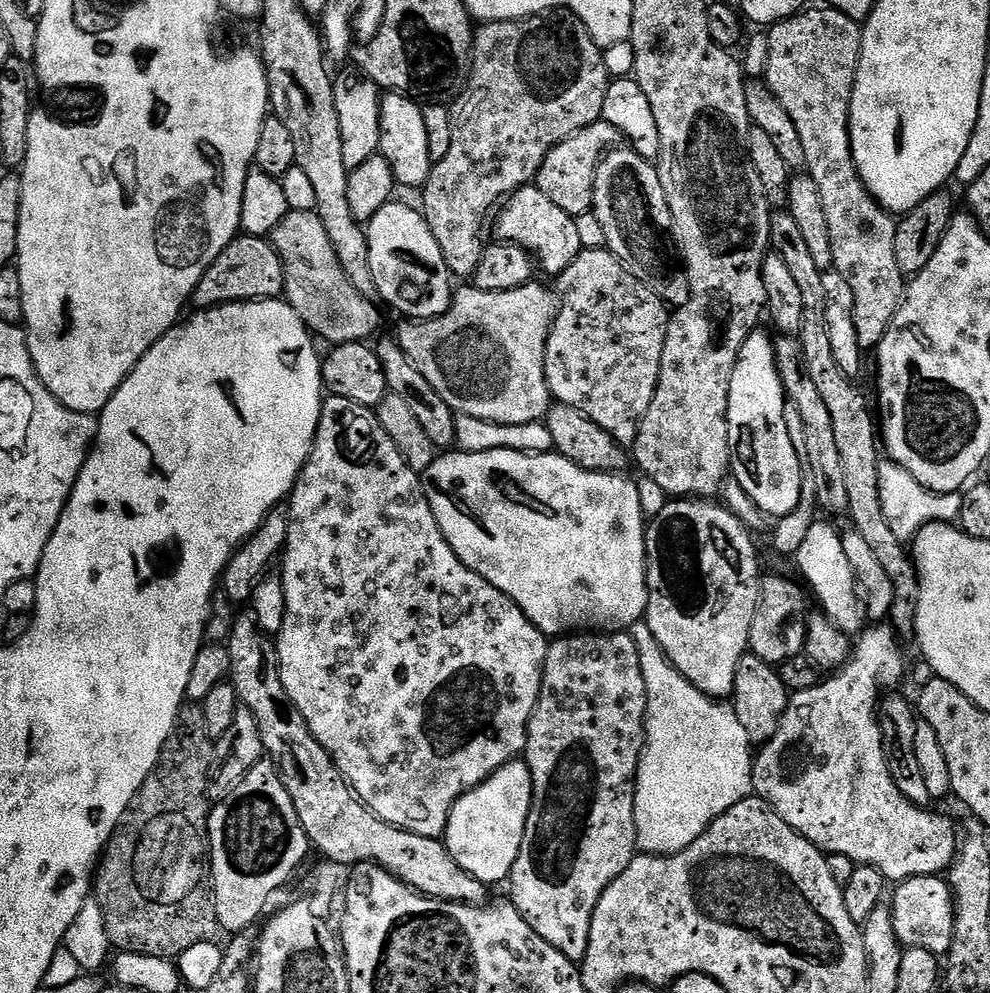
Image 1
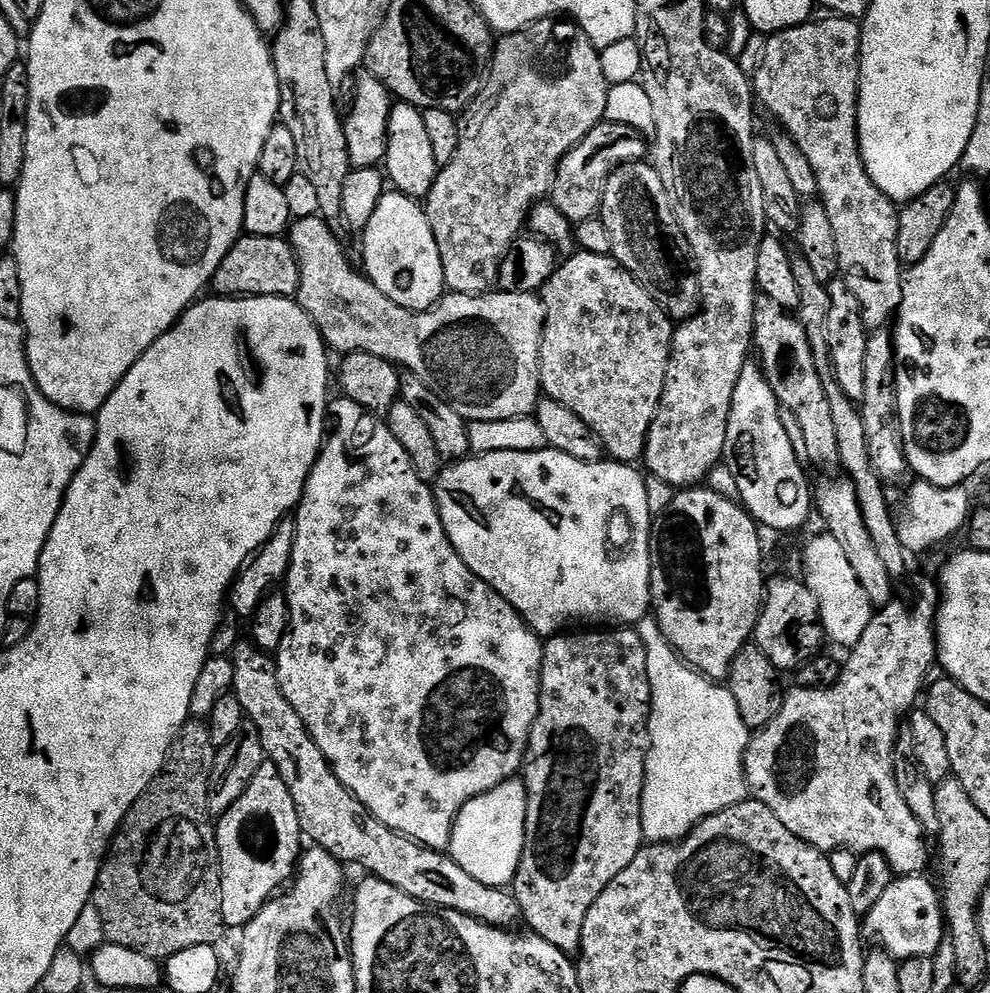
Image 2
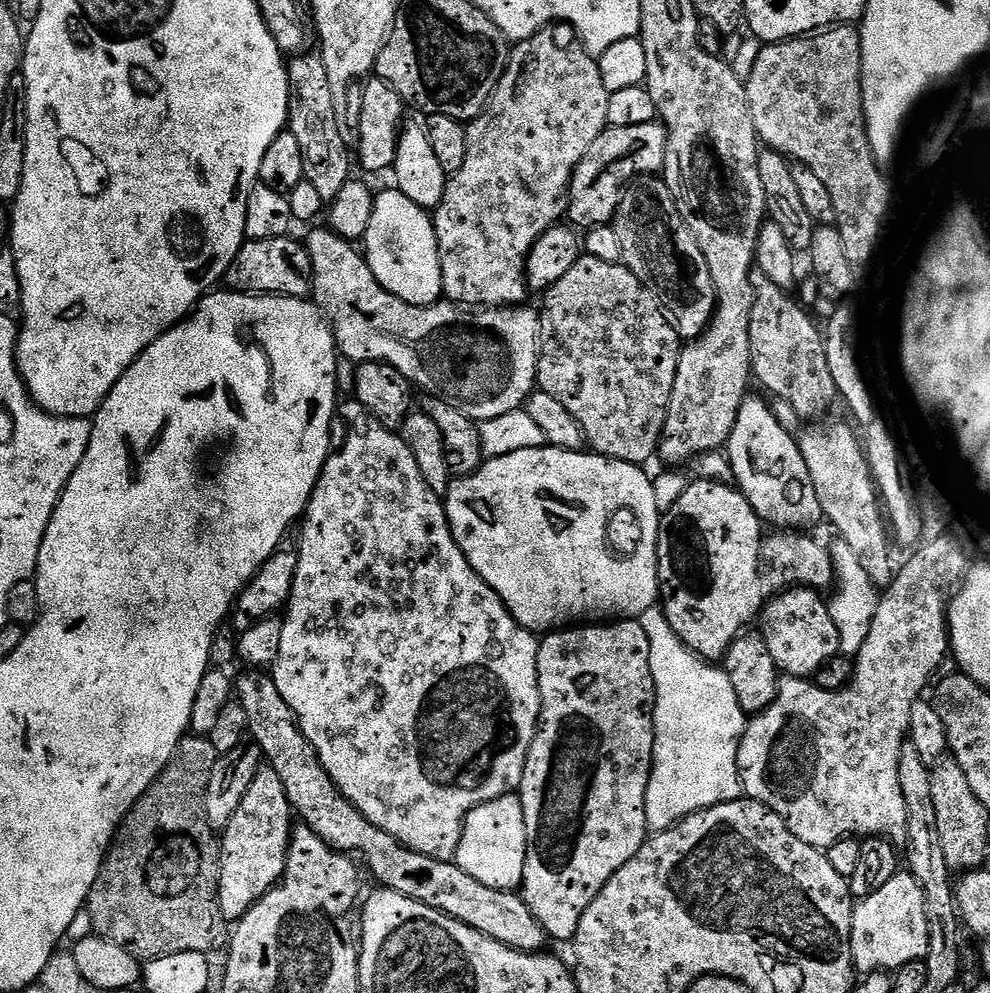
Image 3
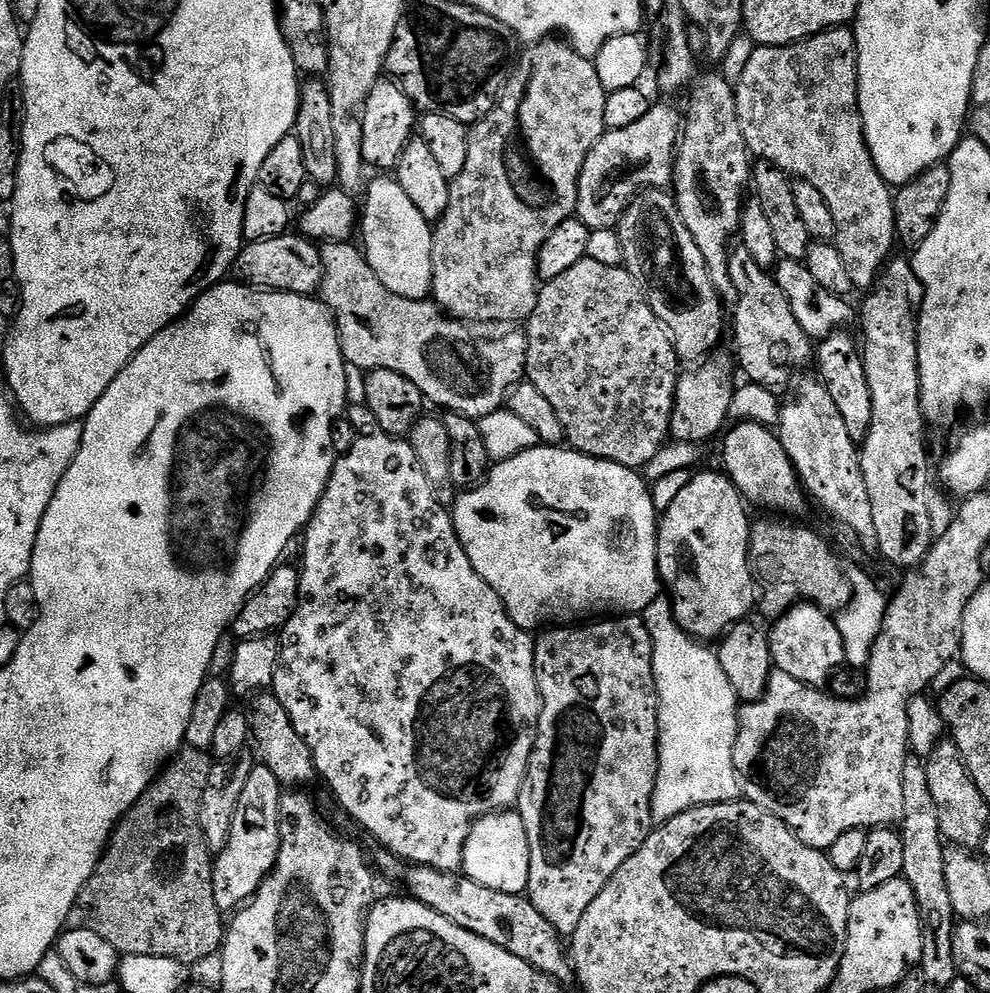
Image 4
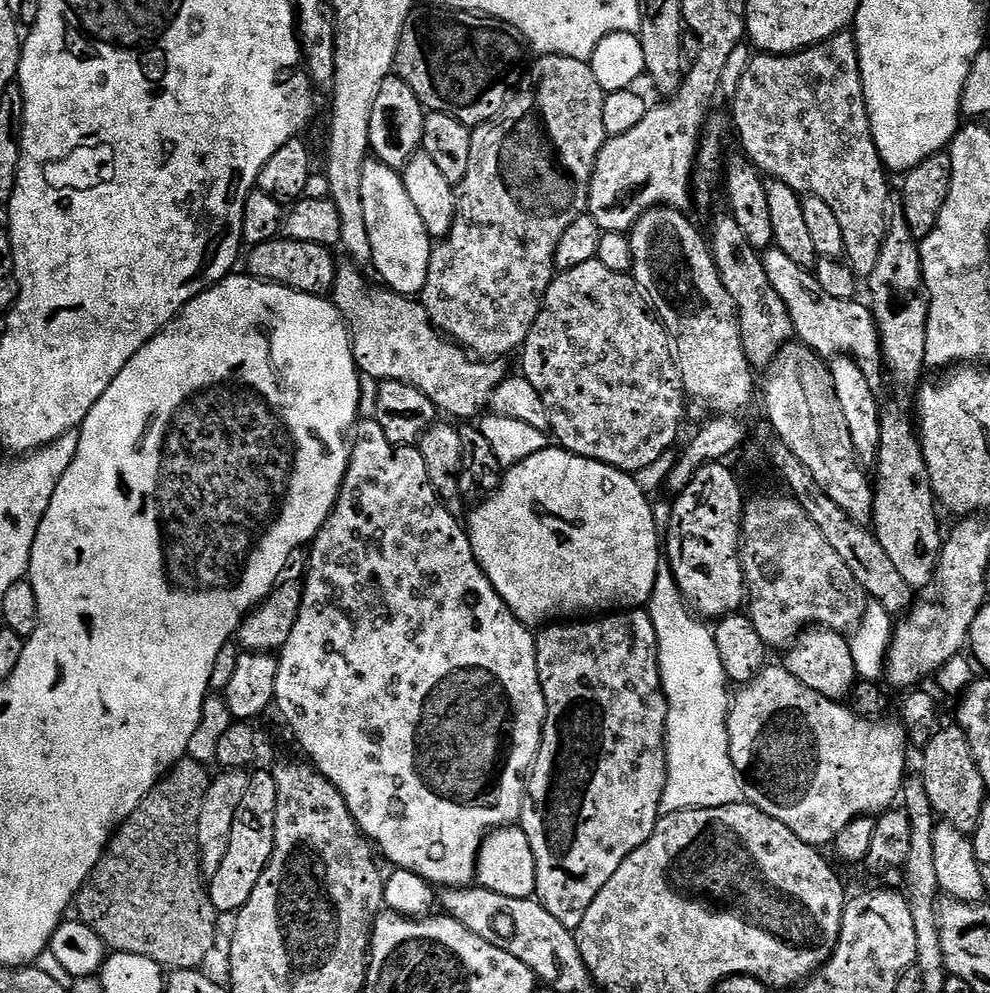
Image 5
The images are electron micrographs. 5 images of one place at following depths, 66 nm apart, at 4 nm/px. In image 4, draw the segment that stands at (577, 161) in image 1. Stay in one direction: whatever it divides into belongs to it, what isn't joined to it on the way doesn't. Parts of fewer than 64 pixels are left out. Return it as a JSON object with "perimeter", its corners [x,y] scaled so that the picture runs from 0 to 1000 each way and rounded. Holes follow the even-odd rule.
{"perimeter":[[[660,104],[649,119],[644,119],[640,127],[628,127],[628,131],[611,132],[610,137],[596,151],[588,167],[584,183],[584,203],[581,221],[587,222],[599,234],[621,231],[632,216],[634,206],[652,191],[671,191],[680,184],[683,163],[683,146],[689,136],[689,113],[679,105]]]}

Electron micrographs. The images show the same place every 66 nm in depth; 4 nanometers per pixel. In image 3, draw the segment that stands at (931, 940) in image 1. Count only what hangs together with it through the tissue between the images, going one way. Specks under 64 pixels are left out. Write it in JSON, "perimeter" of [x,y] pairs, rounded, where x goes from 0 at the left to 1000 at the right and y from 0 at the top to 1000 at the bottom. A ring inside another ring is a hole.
{"perimeter":[[[909,876],[891,896],[868,907],[861,915],[861,969],[869,981],[904,977],[937,961],[937,917],[933,898],[920,878]]]}

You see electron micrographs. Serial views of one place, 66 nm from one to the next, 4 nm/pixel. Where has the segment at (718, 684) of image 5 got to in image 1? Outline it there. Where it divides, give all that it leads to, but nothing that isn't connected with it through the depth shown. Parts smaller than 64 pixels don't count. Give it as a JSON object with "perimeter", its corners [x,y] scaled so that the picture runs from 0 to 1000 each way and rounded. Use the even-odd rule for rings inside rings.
{"perimeter":[[[654,626],[638,629],[636,639],[640,642],[640,651],[644,651],[648,683],[655,696],[651,758],[646,760],[642,776],[642,852],[653,862],[680,862],[693,856],[693,852],[697,852],[697,848],[708,842],[725,823],[733,820],[733,816],[761,801],[762,753],[757,749],[754,735],[749,727],[745,727],[745,719],[738,708],[720,705],[702,693],[673,663],[661,638],[657,638]]]}

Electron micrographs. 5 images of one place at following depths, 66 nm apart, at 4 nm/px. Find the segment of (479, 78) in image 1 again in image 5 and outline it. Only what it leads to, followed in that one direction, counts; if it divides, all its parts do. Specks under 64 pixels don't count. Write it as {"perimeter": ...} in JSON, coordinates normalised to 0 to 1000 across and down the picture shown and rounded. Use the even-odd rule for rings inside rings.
{"perimeter":[[[546,55],[542,60],[545,61],[537,69],[535,69],[536,67],[532,69],[527,81],[527,88],[520,94],[521,98],[520,96],[516,98],[515,104],[509,108],[509,112],[504,113],[498,121],[493,121],[490,125],[483,125],[477,129],[475,167],[471,171],[471,179],[467,179],[467,183],[460,186],[459,228],[453,233],[452,239],[445,241],[436,251],[430,288],[426,295],[426,309],[432,313],[432,323],[436,329],[452,341],[485,361],[509,361],[505,359],[519,353],[520,350],[522,353],[533,339],[533,333],[543,320],[545,310],[549,306],[552,292],[558,286],[560,275],[563,273],[562,249],[564,244],[568,240],[568,236],[572,236],[572,232],[576,232],[580,220],[591,217],[594,212],[596,179],[600,175],[602,160],[612,140],[608,127],[612,94],[608,91],[608,87],[604,87],[604,79],[600,79],[597,63],[571,56]]]}

